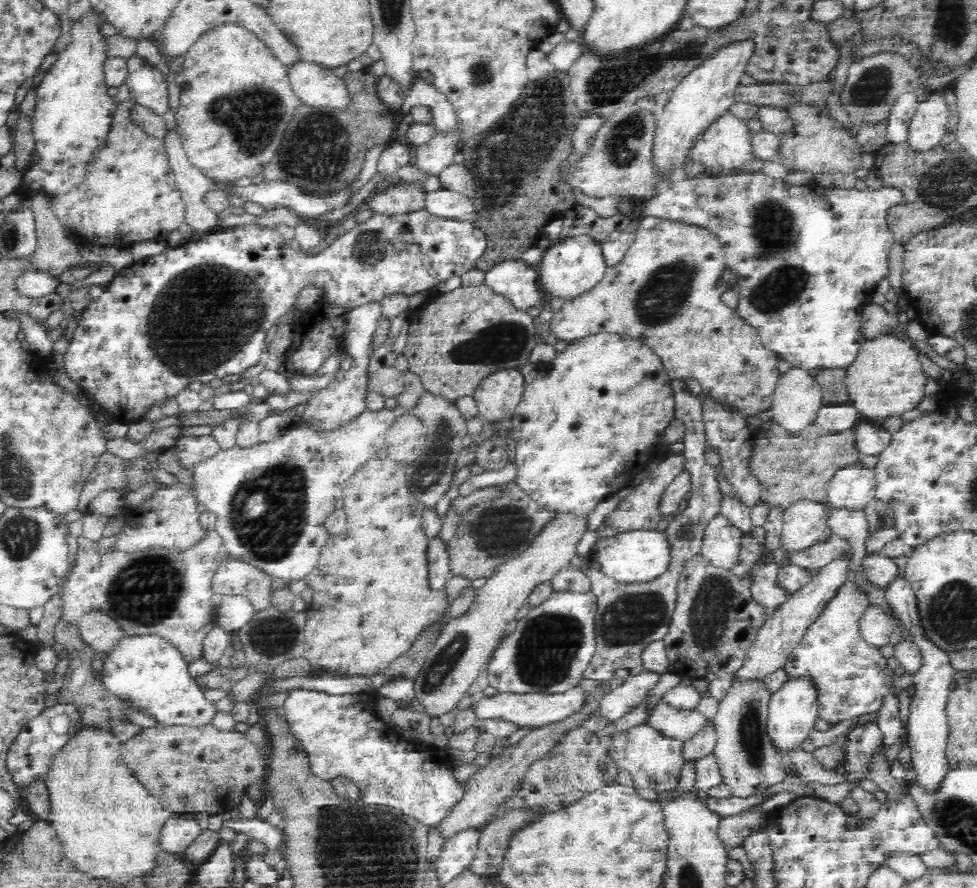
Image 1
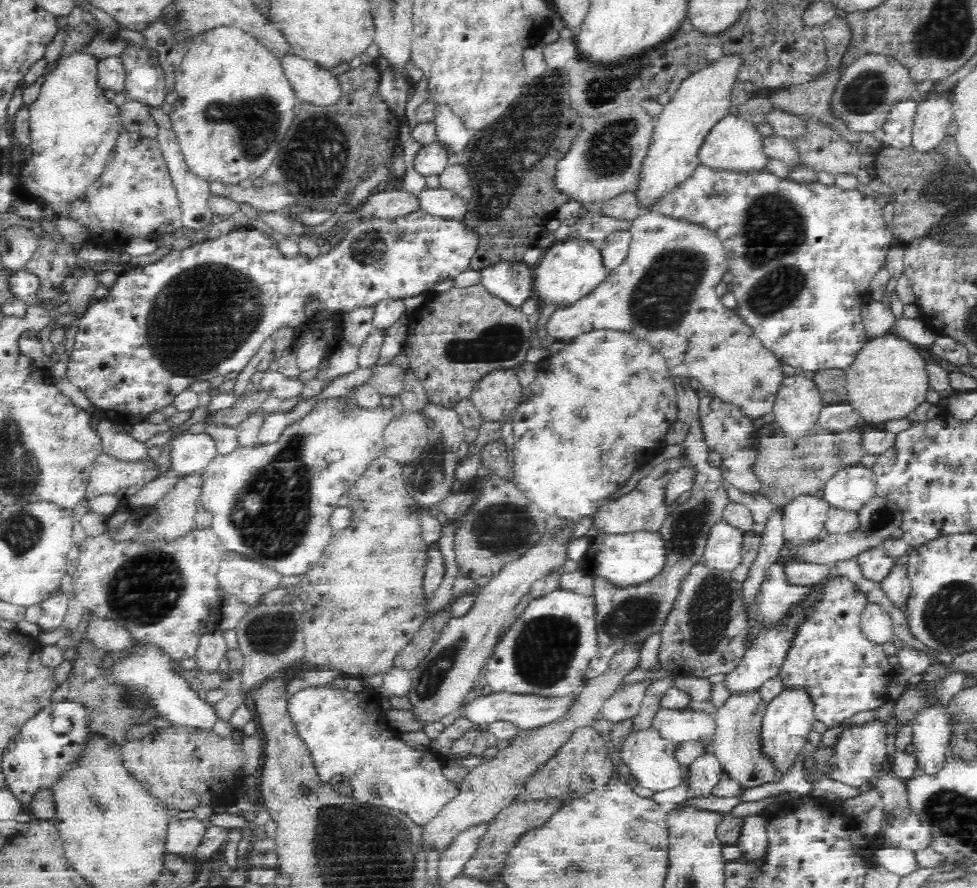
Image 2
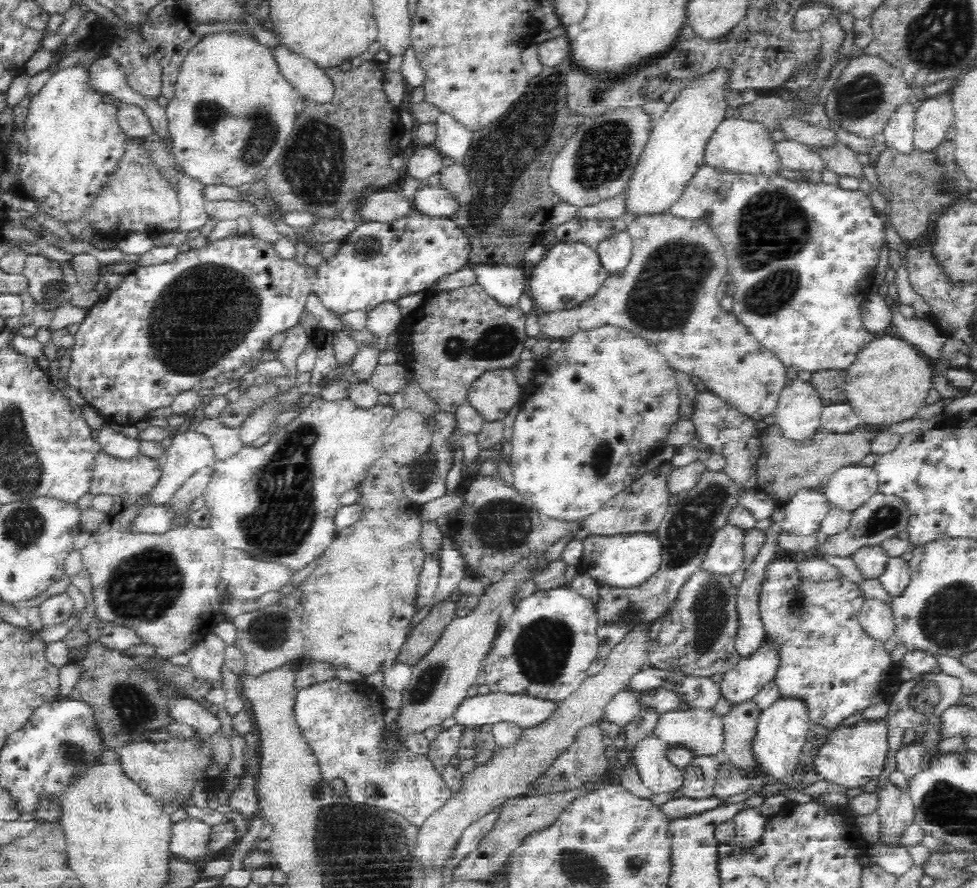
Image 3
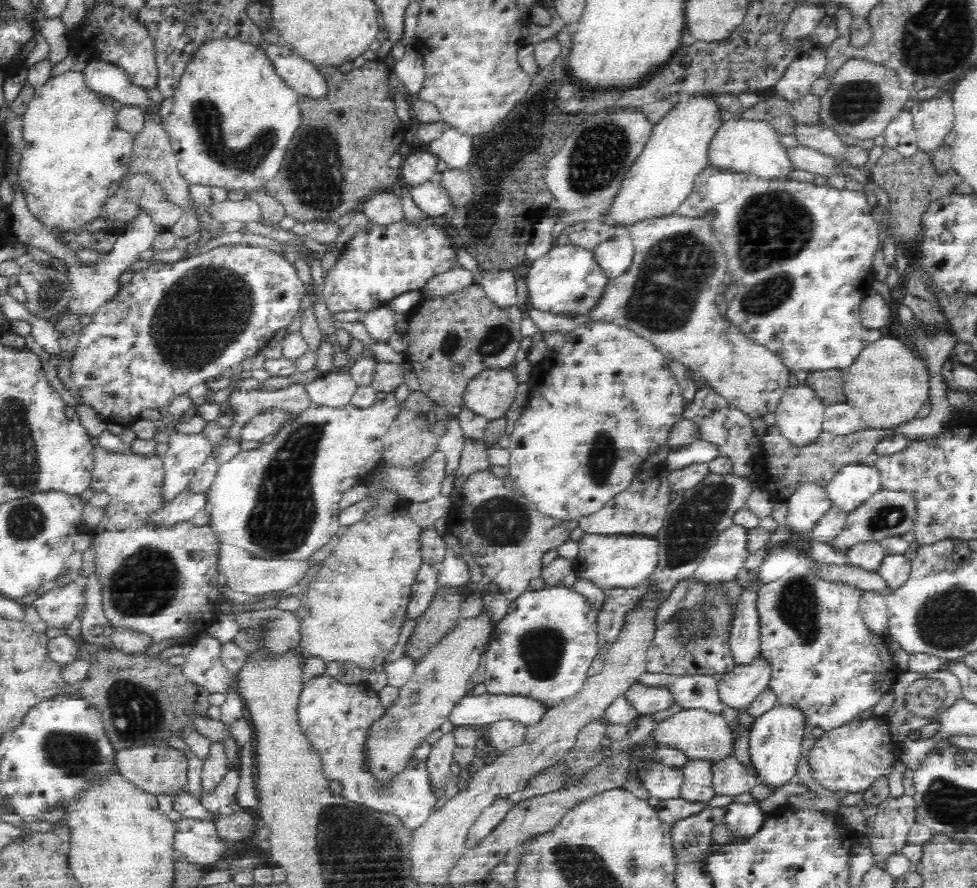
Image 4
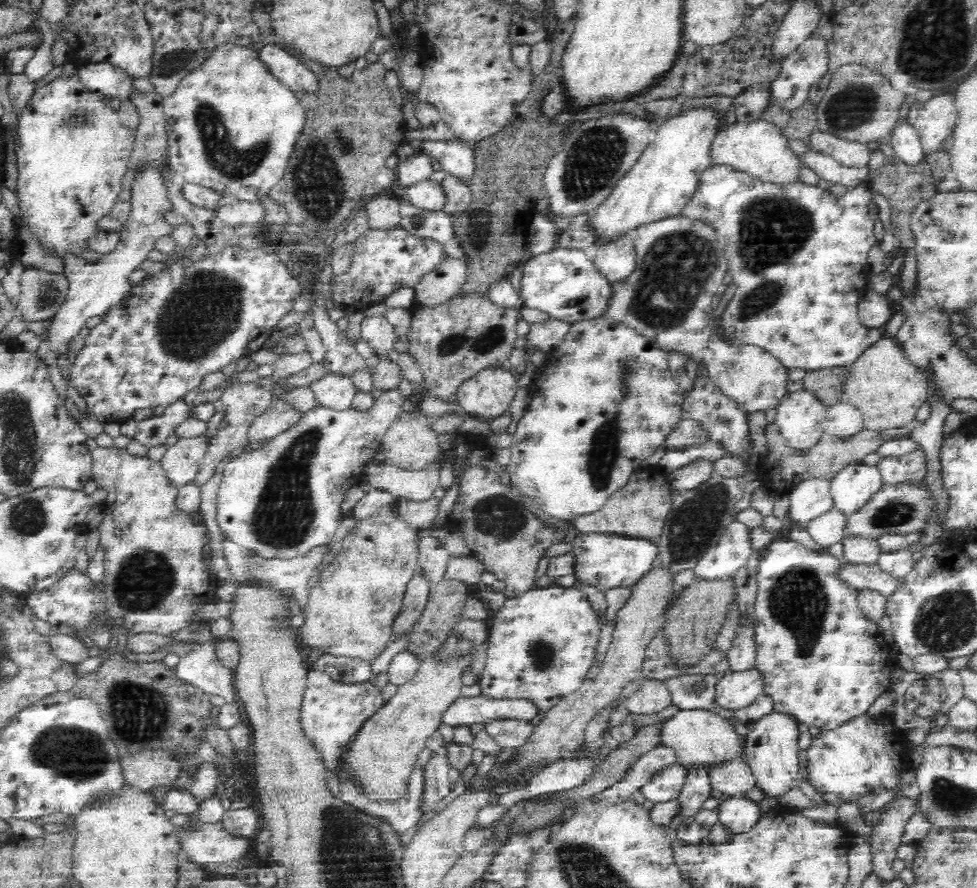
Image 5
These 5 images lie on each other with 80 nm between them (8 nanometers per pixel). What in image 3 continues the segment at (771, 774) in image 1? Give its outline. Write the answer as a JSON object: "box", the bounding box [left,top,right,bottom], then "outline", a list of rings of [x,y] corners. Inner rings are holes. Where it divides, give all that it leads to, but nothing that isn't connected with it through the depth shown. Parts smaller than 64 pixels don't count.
{"box":[720,699,764,781],"outline":[[[750,699],[730,704],[730,710],[720,718],[722,724],[720,760],[750,781],[758,774],[764,773],[752,751],[761,712],[755,700]]]}

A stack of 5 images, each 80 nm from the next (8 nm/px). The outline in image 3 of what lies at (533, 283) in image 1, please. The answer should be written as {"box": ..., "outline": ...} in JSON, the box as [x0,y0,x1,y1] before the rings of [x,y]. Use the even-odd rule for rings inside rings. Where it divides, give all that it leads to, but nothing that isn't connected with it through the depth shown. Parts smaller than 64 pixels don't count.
{"box":[470,264,528,306],"outline":[[[496,264],[470,265],[476,274],[477,284],[485,289],[489,296],[503,306],[517,306],[520,296],[528,291],[528,273],[518,265]]]}

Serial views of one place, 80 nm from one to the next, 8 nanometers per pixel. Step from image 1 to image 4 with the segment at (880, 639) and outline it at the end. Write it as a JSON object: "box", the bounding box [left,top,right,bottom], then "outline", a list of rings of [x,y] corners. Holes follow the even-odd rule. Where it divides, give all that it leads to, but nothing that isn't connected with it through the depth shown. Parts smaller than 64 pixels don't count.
{"box":[859,591,889,638],"outline":[[[864,591],[860,598],[859,613],[866,628],[878,638],[889,635],[888,607],[885,597],[876,591]]]}

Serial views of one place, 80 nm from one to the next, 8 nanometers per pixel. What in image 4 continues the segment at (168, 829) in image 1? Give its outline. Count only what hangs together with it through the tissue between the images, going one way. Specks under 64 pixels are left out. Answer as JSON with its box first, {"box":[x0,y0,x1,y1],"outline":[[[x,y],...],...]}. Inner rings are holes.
{"box":[174,817,233,867],"outline":[[[181,817],[181,819],[175,823],[174,852],[178,859],[205,867],[218,861],[227,860],[226,852],[232,845],[233,844],[220,843],[214,821],[208,822],[207,820],[194,820]]]}

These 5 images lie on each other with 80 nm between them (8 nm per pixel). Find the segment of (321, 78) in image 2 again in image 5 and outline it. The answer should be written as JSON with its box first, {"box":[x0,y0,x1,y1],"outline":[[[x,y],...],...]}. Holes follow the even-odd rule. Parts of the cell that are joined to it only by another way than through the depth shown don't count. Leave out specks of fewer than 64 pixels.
{"box":[259,43,320,94],"outline":[[[281,43],[264,45],[259,50],[260,58],[268,65],[270,72],[292,92],[316,94],[320,90],[320,81],[316,73],[308,69],[302,59],[296,58],[285,50]]]}

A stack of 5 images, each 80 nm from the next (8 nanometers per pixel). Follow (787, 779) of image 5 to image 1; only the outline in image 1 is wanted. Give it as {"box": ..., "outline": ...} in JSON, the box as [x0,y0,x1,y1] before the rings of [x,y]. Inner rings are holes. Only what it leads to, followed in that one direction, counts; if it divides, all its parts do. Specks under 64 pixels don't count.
{"box":[768,676,819,759],"outline":[[[811,676],[788,677],[778,690],[771,693],[768,731],[774,745],[782,751],[785,759],[788,758],[788,752],[802,745],[814,729],[815,721],[819,717],[818,708],[818,689]]]}

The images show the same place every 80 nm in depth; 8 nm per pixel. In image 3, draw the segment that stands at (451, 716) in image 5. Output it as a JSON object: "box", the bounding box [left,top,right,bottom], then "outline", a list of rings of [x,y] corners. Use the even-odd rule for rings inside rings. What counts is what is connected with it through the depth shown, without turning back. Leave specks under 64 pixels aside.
{"box":[453,693,560,730],"outline":[[[488,693],[486,695],[477,694],[474,697],[468,697],[460,704],[453,718],[457,724],[466,727],[475,727],[483,725],[494,725],[498,722],[506,722],[516,724],[520,729],[527,730],[550,719],[559,708],[560,702],[552,700],[542,700],[540,698],[532,698],[526,694],[508,694],[508,693]]]}

